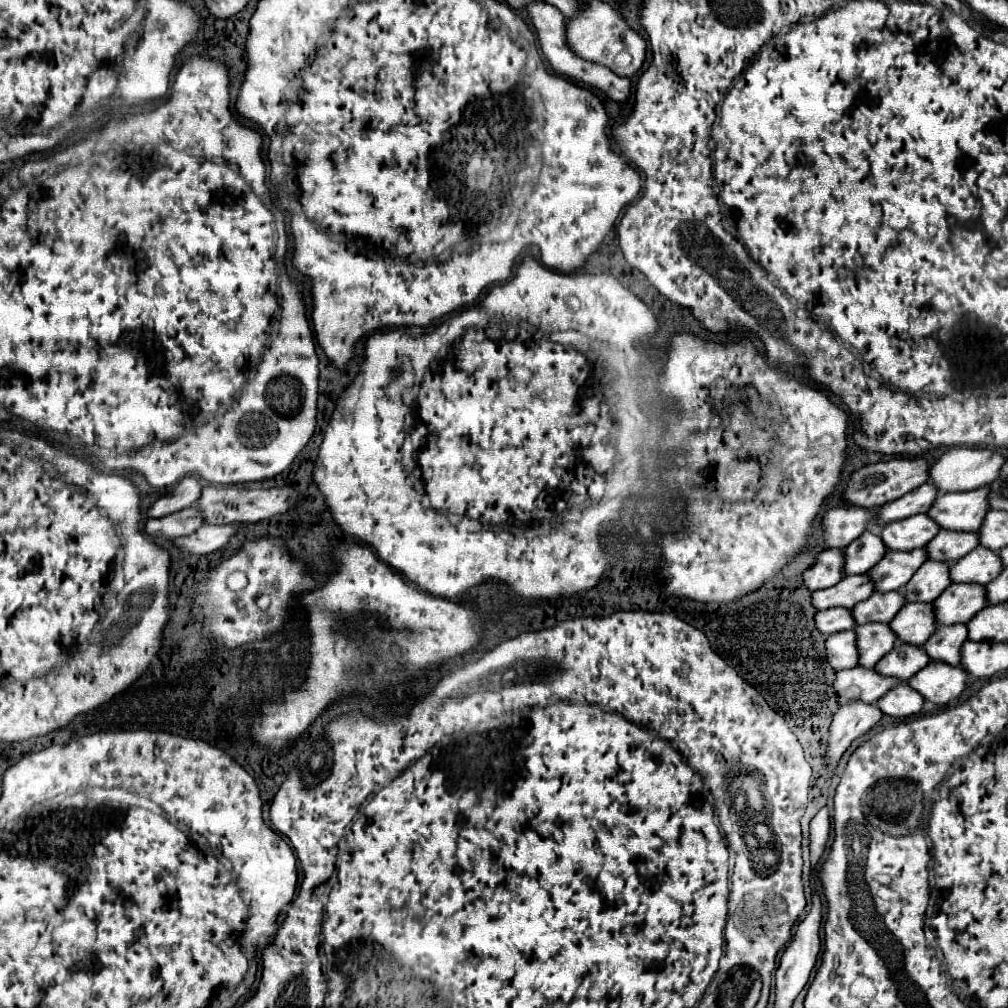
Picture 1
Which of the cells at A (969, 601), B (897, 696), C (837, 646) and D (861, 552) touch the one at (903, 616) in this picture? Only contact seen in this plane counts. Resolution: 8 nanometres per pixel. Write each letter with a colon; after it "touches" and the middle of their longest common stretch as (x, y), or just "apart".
A: touches (932, 613)
B: apart
C: apart
D: apart

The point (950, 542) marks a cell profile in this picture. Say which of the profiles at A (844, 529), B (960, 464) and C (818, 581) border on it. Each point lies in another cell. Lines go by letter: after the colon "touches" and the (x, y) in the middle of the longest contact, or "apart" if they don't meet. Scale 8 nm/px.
A: apart
B: apart
C: apart

